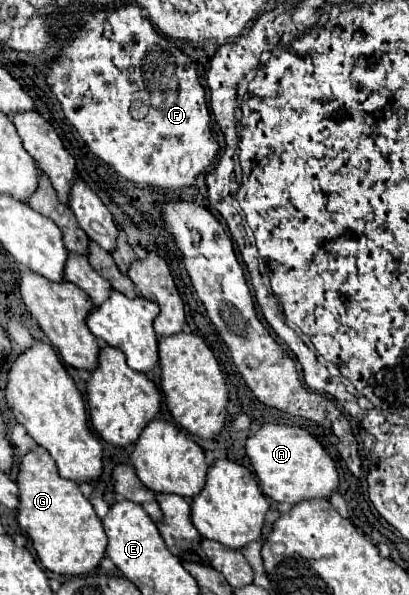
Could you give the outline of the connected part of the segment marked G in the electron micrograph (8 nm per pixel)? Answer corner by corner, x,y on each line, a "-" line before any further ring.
35,447
21,457
17,523
31,537
41,565
61,575
83,575
93,571
105,557
105,531
93,505
83,497
75,481
57,475
55,463
43,447

